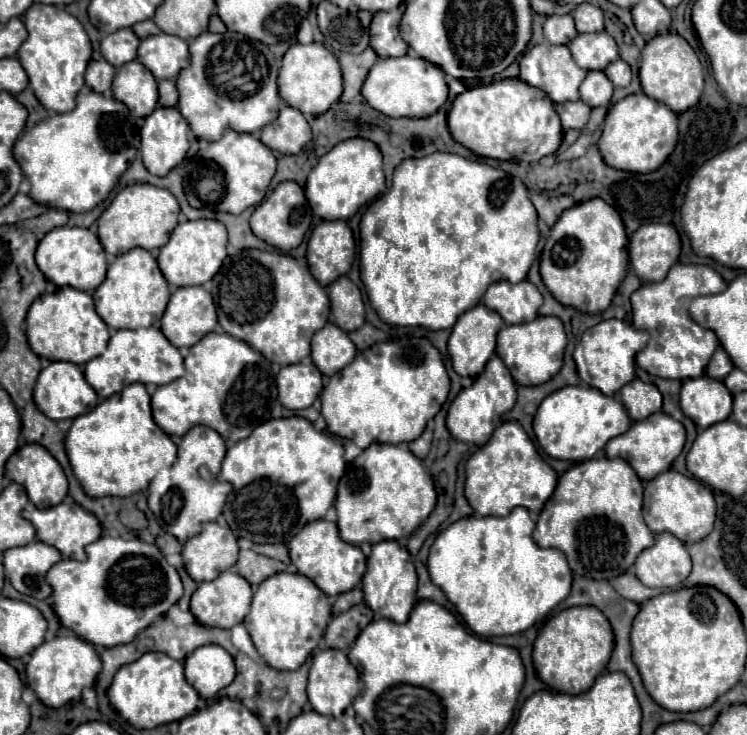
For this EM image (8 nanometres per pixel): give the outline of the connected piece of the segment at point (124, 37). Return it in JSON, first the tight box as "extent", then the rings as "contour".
{"extent":[101,28,139,68],"contour":[[[123,28],[113,34],[107,34],[101,40],[101,54],[109,64],[119,68],[121,64],[131,62],[137,56],[137,46],[139,38],[135,36],[135,32],[131,28]]]}

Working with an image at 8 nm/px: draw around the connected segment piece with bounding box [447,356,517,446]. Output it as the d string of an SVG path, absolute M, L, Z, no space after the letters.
M493 356L483 374L475 378L475 382L469 388L463 388L457 398L451 402L447 412L447 428L453 438L471 442L471 444L485 444L493 430L501 424L501 416L509 412L515 406L517 400L517 388L513 376L509 376L509 370L505 368L503 360L499 356Z

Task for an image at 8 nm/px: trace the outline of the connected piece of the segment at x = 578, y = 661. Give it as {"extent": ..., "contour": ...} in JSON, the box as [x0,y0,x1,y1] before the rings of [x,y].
{"extent":[533,606,613,694],"contour":[[[593,606],[565,608],[547,620],[533,646],[533,664],[539,678],[553,690],[581,694],[605,670],[613,650],[613,628],[601,610]]]}

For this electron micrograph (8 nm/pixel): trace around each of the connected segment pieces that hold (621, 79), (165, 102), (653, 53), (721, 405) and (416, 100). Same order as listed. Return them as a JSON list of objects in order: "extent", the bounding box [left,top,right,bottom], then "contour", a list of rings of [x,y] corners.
[{"extent":[603,60,631,86],"contour":[[[615,60],[613,64],[609,64],[609,68],[605,68],[603,70],[607,76],[609,76],[609,80],[615,84],[615,86],[629,86],[629,82],[631,82],[631,68],[629,68],[629,64],[625,62],[625,60]]]},{"extent":[159,80,179,106],"contour":[[[161,80],[159,82],[159,104],[161,106],[175,106],[179,100],[179,92],[175,82],[171,80]]]},{"extent":[639,32,703,114],"contour":[[[671,32],[665,36],[655,36],[645,44],[641,52],[639,78],[641,78],[641,88],[649,98],[669,104],[669,108],[677,114],[695,106],[703,92],[703,66],[695,50],[683,36]]]},{"extent":[681,376,731,430],"contour":[[[711,376],[683,380],[681,410],[699,430],[705,430],[731,416],[731,392]]]},{"extent":[361,56,447,118],"contour":[[[401,56],[401,58],[381,58],[369,70],[369,76],[363,84],[361,94],[365,96],[367,104],[379,110],[385,116],[399,118],[423,118],[435,114],[447,100],[447,84],[445,74],[435,64],[421,60],[419,56]]]}]

